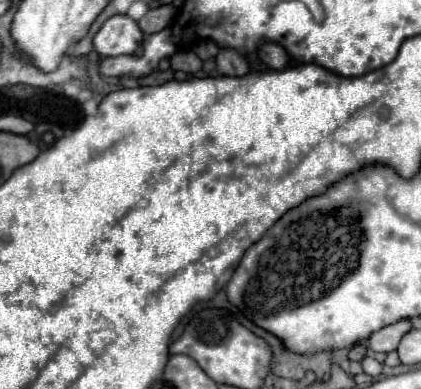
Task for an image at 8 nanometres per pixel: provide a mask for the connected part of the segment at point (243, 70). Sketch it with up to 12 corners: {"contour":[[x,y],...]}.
{"contour":[[220,48],[218,72],[226,76],[248,74],[244,56],[232,48]]}

